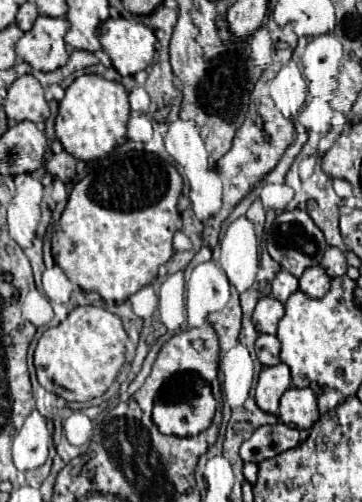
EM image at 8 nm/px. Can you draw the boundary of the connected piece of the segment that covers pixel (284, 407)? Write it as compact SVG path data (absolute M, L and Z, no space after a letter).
M289 388L279 406L279 418L289 428L309 430L319 420L319 408L317 408L317 396L311 388Z

